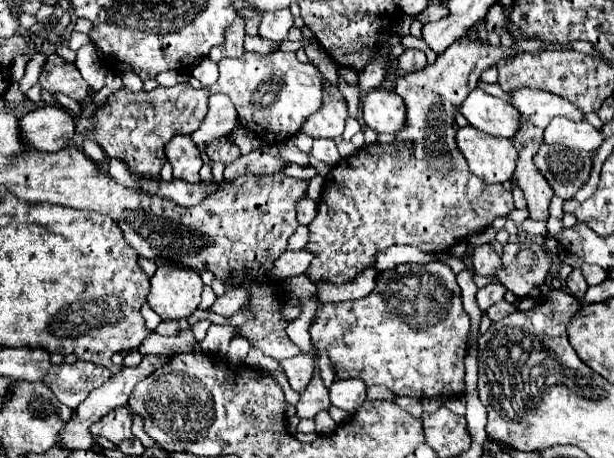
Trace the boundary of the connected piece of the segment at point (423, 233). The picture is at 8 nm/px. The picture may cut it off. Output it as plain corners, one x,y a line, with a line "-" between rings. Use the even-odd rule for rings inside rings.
461,37
461,41
453,43
451,47
447,47
447,51
437,55
433,65
401,75
397,79
395,93
401,95
407,105
407,123
395,135
395,143
389,145
389,159
373,159
373,145
369,145
355,155
341,159
325,175
323,193
317,201
317,217
309,225
309,243
305,247
315,255
309,269
305,271
311,283
319,285
325,281
333,285
347,285
361,271
375,265
375,257
379,255
379,251
399,243
413,245
425,253
445,253
453,249
453,245
457,245
461,239
487,229
497,217
509,215
509,211
513,209
511,191
505,191
503,185
487,185
471,175
467,161
455,141
455,133
459,131
455,115
465,95
477,87
481,73
515,53
515,47
503,49
501,45
493,47

